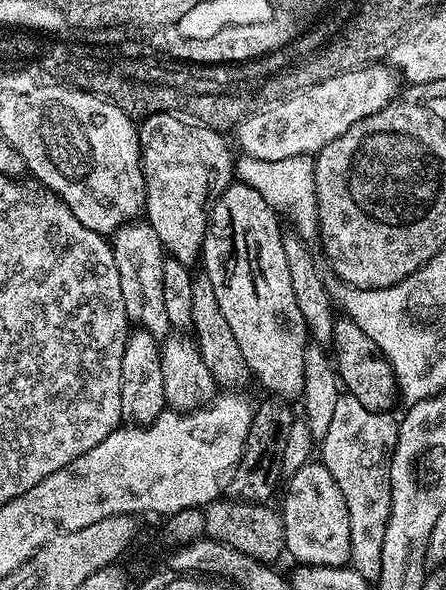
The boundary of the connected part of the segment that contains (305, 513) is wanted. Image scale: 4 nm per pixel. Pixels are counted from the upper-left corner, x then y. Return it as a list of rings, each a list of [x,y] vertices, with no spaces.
[[[310,460],[286,481],[287,491],[281,507],[286,553],[291,553],[296,563],[305,566],[348,565],[351,561],[349,512],[337,480],[329,476],[329,468],[325,468],[322,461]]]

